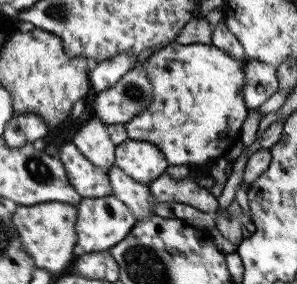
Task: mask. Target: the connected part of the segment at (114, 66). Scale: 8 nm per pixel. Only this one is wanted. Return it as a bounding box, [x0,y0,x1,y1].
[89,54,138,93]

